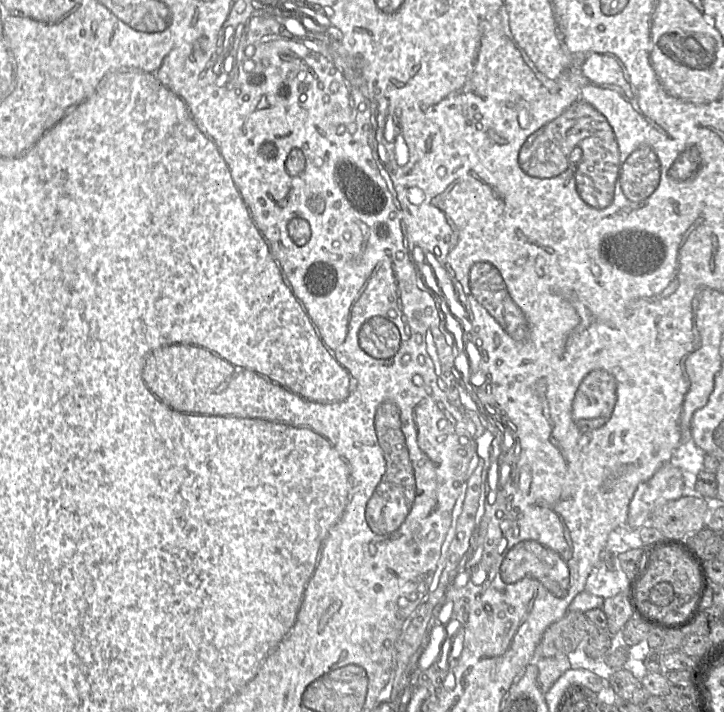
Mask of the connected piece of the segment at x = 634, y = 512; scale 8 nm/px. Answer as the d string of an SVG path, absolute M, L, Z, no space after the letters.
M671 463L664 464L649 480L638 485L629 504L627 526L640 529L647 525L650 515L665 503L683 496L683 489L681 470Z

